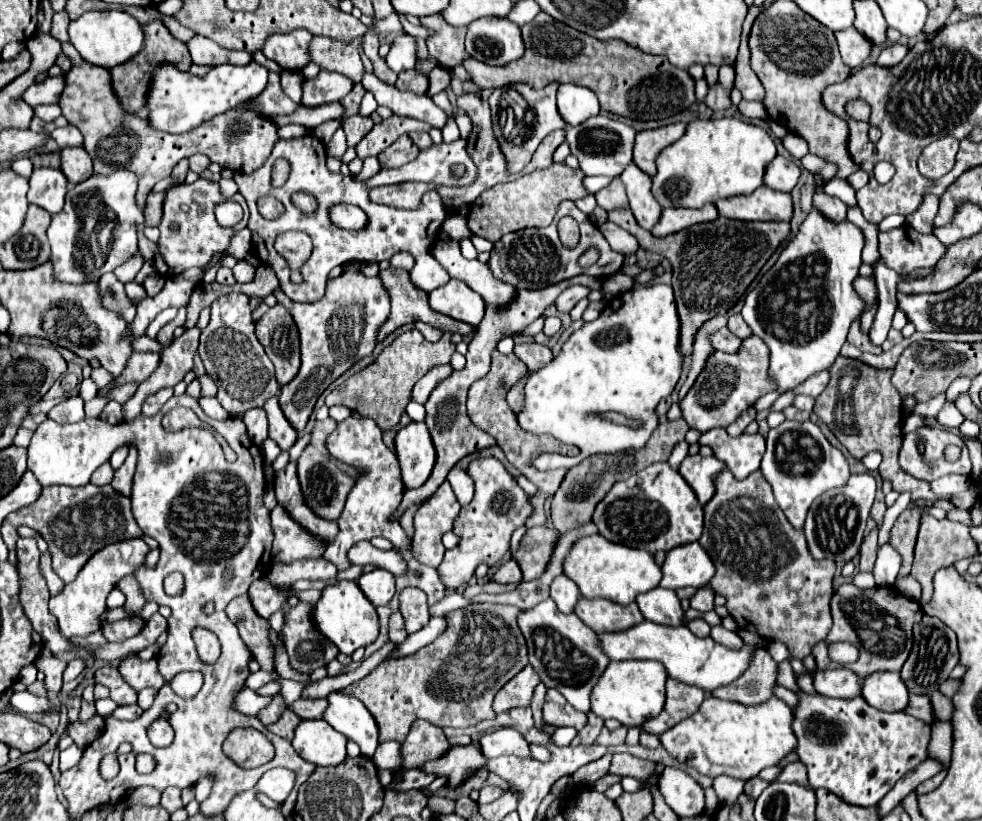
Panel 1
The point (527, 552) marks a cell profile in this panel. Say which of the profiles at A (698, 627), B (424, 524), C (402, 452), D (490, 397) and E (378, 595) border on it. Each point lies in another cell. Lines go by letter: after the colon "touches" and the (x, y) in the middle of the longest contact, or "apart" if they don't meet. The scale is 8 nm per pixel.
A: apart
B: apart
C: apart
D: touches (535, 526)
E: apart

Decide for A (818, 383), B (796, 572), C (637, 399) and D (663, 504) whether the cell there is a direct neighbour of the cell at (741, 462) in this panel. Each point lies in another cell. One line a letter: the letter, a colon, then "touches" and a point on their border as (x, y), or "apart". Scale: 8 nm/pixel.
A: apart
B: touches (736, 477)
C: apart
D: apart

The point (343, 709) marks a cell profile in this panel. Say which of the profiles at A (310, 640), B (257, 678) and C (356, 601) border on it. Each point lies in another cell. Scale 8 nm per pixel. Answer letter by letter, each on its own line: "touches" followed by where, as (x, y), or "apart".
A: apart
B: apart
C: apart

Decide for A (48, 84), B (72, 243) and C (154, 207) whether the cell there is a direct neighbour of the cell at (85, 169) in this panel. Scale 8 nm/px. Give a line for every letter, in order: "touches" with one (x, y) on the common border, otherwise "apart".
A: apart
B: touches (83, 180)
C: apart

